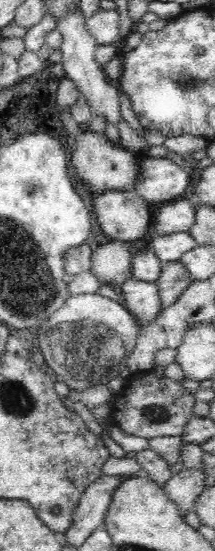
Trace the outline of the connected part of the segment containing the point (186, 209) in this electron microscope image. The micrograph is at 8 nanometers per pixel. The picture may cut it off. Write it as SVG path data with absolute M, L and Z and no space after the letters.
M176 199L165 202L165 205L157 211L157 219L153 225L156 236L168 235L175 232L191 231L195 223L195 201Z

